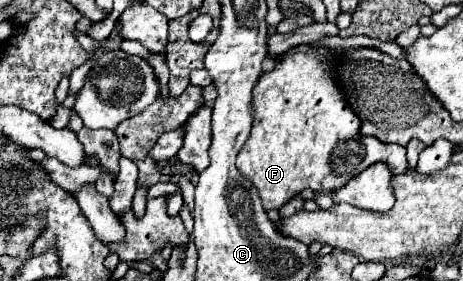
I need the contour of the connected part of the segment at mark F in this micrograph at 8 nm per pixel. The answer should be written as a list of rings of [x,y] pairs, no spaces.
[[[311,47],[305,51],[301,49],[287,51],[287,55],[277,63],[273,71],[261,75],[257,87],[253,89],[253,127],[247,143],[237,155],[237,169],[255,185],[265,211],[281,209],[303,189],[331,195],[333,189],[343,187],[349,179],[353,179],[379,159],[387,163],[395,171],[395,175],[407,171],[405,147],[385,145],[375,137],[359,135],[361,121],[357,115],[353,115],[351,107],[347,107],[345,97],[335,83],[333,75],[335,57],[337,57],[335,51],[317,51]]]

